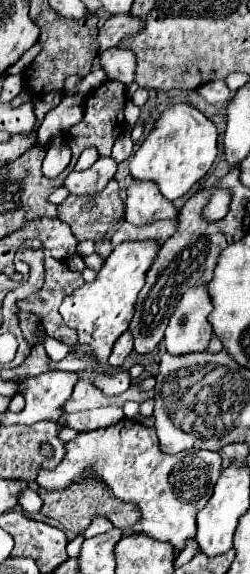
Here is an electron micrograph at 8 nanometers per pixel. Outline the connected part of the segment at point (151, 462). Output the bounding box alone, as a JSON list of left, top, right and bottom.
[37,419,221,551]

